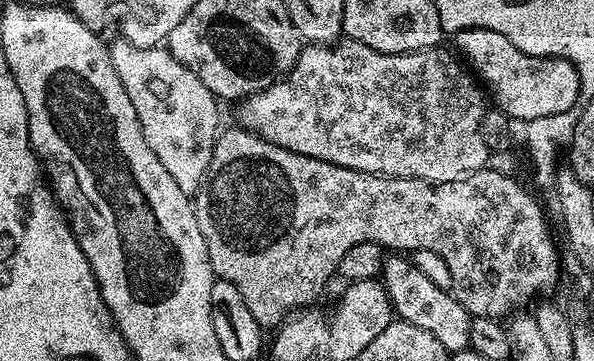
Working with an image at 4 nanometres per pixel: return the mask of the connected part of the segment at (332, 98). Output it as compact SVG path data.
M345 37L332 45L302 46L295 65L288 75L280 78L267 89L257 91L254 95L246 95L236 104L237 119L242 128L260 135L268 143L279 145L288 151L294 151L307 157L315 157L319 161L334 163L347 169L355 169L372 175L390 175L392 179L422 179L428 183L446 183L463 179L465 176L482 170L491 158L487 145L483 145L483 137L479 134L479 121L487 109L487 103L481 100L483 91L475 82L474 76L463 66L462 60L452 50L444 51L444 46L428 47L422 51L408 51L398 55L379 53L359 41Z

